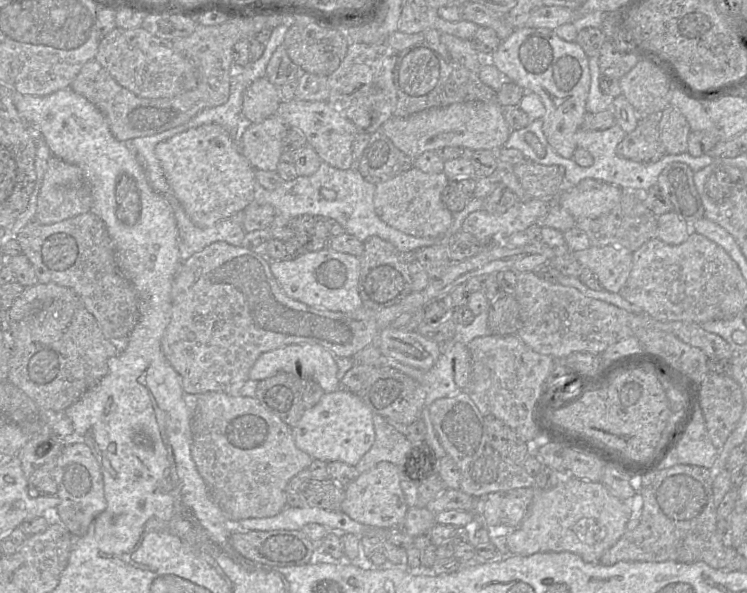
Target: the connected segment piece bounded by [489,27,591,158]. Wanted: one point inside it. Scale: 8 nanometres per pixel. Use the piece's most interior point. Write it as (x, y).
(539, 61)

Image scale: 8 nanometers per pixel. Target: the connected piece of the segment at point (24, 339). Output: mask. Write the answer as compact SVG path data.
M39 282L25 287L7 311L14 339L7 381L22 390L41 409L63 413L107 374L109 358L121 350L122 343L105 337L95 317L85 308L80 297L68 287Z

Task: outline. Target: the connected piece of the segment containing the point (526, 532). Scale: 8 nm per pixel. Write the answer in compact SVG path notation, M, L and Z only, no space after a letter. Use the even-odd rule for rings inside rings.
M565 476L562 478L560 483L552 489L544 490L538 487L529 487L537 489L532 498L532 502L527 510L527 513L521 523L515 528L511 529L510 533L507 535L507 545L510 554L513 555L532 555L535 553L543 552L572 552L580 556L583 560L587 562L598 562L603 555L603 553L613 546L620 537L627 531L627 526L631 519L631 509L622 500L616 498L607 490L607 488L601 482L591 482L588 480L578 479L572 476Z

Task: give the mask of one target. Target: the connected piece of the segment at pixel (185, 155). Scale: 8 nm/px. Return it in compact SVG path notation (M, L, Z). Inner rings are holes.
M219 124L191 127L161 141L155 147L155 155L171 193L198 227L210 227L231 218L254 201L255 169L241 152L238 142Z

